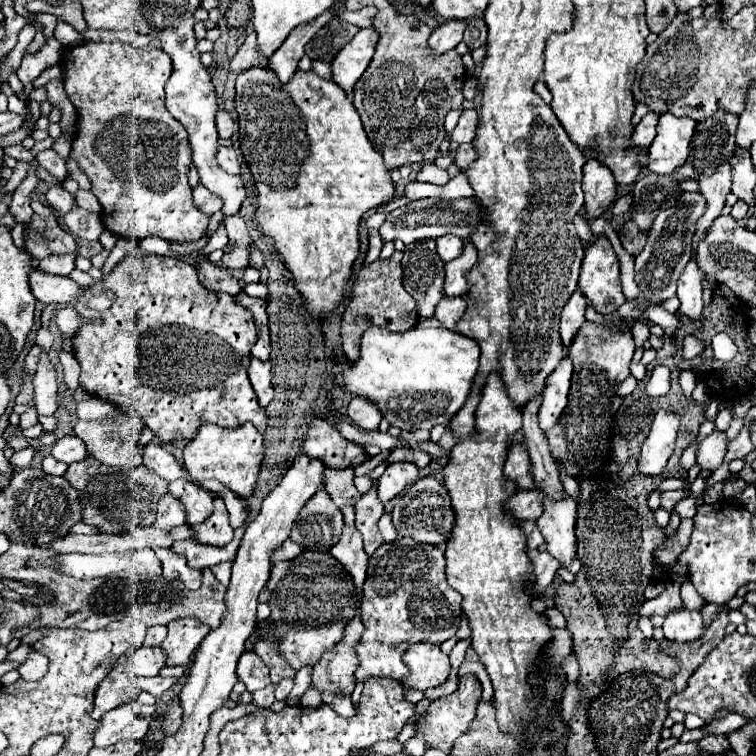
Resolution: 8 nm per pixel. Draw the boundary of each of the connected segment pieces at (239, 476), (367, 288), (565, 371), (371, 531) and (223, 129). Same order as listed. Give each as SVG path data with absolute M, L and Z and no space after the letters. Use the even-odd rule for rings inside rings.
M246 423L238 429L222 429L214 425L202 425L198 435L184 449L184 467L196 481L218 479L240 497L250 497L258 481L260 465L264 459L264 441L254 425Z
M396 251L390 259L386 261L374 261L370 265L364 265L360 273L354 279L350 301L346 305L344 317L342 317L342 327L340 327L340 339L342 339L342 349L350 361L358 359L358 343L362 337L362 331L366 331L368 325L378 325L386 327L392 331L406 331L418 323L418 311L416 311L416 301L412 295L406 293L402 285L402 251Z
M564 357L560 361L560 365L548 377L546 389L542 393L544 399L542 399L542 405L538 411L542 431L548 431L550 427L554 427L554 423L558 423L560 413L564 411L564 407L568 403L570 377L572 377L572 361L568 357Z
M374 479L370 491L364 493L362 499L356 503L356 529L364 537L364 551L368 555L372 555L376 551L376 547L380 547L384 543L382 535L378 531L378 525L376 525L378 519L382 517L382 513L384 513L384 505L378 499L376 487L378 485L376 485L376 479Z
M218 111L216 113L216 129L218 129L218 137L220 139L230 139L232 137L234 121L226 111Z

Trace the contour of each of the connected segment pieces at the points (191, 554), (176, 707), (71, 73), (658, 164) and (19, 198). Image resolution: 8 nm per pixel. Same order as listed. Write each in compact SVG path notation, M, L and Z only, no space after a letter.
M245 526L235 529L232 541L223 547L202 545L202 543L196 543L196 541L178 541L178 543L174 543L172 549L176 553L186 555L190 567L204 569L204 567L212 567L212 565L225 561L233 561L244 532Z
M174 697L168 703L168 711L164 715L164 733L174 735L174 731L178 731L180 723L182 723L182 707L180 707L180 699Z
M82 41L64 49L60 61L64 69L64 89L78 113L70 157L92 183L92 193L102 203L102 221L106 229L118 237L130 239L158 235L174 243L198 241L204 235L210 217L202 215L192 201L192 187L188 185L188 171L192 165L188 133L164 105L164 85L172 75L172 59L162 49L134 49L120 41Z
M664 113L658 121L658 135L648 149L648 169L658 175L668 175L676 167L682 167L688 159L688 147L694 135L694 127L696 121L690 117L676 117L672 113Z
M30 167L28 169L28 175L26 179L18 185L18 189L14 191L12 195L12 201L10 201L10 215L14 217L16 223L22 223L22 225L28 225L30 219L32 219L32 207L30 207L30 193L34 191L34 187L38 185L38 177L34 175L34 169Z

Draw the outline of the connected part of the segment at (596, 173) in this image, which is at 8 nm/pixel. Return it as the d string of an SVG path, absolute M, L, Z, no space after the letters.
M588 159L584 165L582 191L586 197L584 207L588 219L600 217L616 201L616 183L610 169L596 159Z

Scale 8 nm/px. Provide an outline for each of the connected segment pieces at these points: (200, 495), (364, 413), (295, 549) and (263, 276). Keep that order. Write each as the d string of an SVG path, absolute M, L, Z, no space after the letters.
M176 479L168 485L168 489L174 497L178 497L184 503L188 525L198 525L212 515L214 497L210 491L198 487L196 483L192 483L188 479Z
M352 399L350 407L348 407L348 417L352 419L354 425L358 425L364 431L374 431L378 429L382 415L378 411L378 407L374 407L374 403L364 401L364 399Z
M286 539L278 549L274 549L274 553L272 553L270 559L272 559L272 563L276 563L276 561L290 561L290 559L298 557L302 551L304 551L304 549L302 549L300 545L296 545L294 541Z
M254 245L250 246L249 266L256 268L260 272L260 283L266 283L269 273L265 266L265 259L262 257L261 251L258 251L258 248Z

